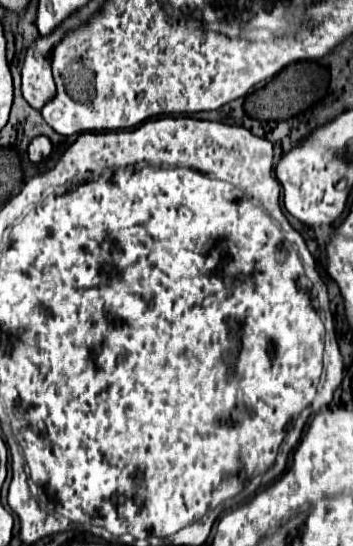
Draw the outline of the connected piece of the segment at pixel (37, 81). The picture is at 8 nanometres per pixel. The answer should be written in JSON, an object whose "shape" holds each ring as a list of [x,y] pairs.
{"shape":[[[59,25],[55,31],[51,31],[51,35],[45,37],[39,35],[27,49],[21,71],[23,77],[21,91],[25,101],[37,111],[55,95],[55,83],[51,77],[51,53],[65,33],[67,27]]]}

